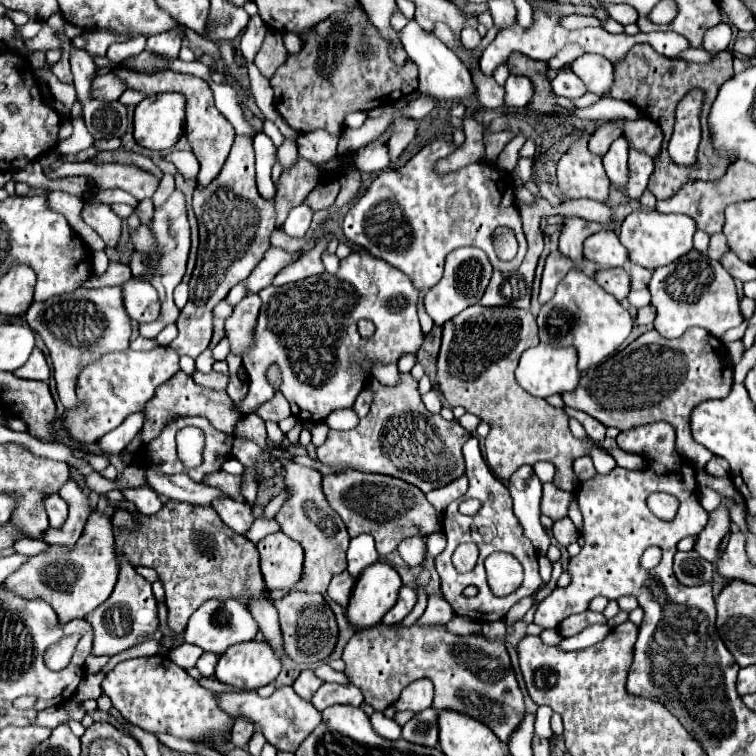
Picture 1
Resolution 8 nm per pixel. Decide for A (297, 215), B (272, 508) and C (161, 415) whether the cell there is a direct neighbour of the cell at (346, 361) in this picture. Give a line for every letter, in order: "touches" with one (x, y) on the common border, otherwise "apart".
A: apart
B: apart
C: touches (237, 410)

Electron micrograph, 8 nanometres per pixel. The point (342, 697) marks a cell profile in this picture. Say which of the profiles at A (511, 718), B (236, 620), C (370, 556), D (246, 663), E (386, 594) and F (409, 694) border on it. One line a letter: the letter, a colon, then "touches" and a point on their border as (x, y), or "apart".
A: touches (359, 688)
B: apart
C: apart
D: apart
E: apart
F: apart

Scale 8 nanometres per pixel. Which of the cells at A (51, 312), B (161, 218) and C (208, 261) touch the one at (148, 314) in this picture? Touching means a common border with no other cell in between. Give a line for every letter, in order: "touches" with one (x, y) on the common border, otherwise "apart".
A: touches (124, 304)
B: touches (159, 302)
C: apart

